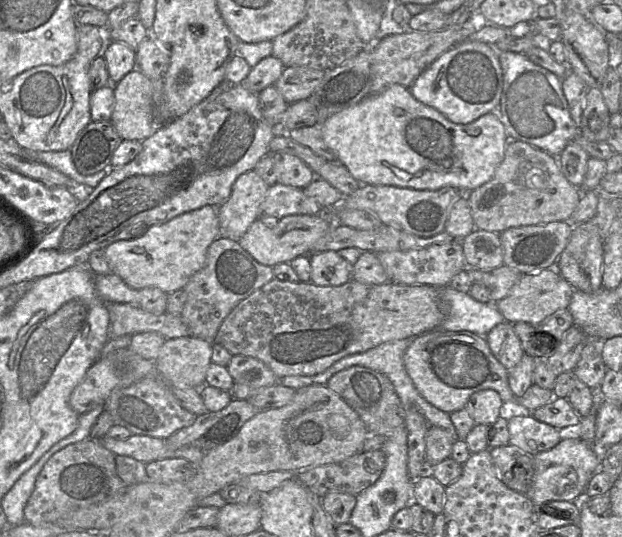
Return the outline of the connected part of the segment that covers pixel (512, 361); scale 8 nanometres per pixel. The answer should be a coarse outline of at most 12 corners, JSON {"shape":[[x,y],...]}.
{"shape":[[511,323],[496,325],[485,338],[507,370],[522,359],[521,341]]}

